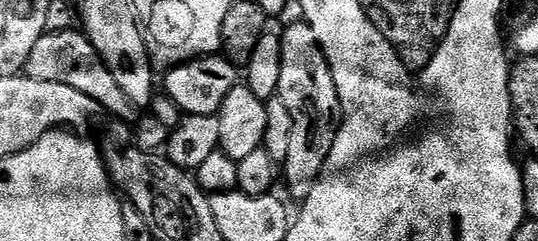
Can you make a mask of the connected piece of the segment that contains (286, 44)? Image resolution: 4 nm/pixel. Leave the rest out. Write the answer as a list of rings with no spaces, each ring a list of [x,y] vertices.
[[[303,20],[292,22],[282,30],[280,43],[282,44],[282,76],[278,76],[278,96],[290,111],[290,120],[294,120],[294,128],[290,132],[290,152],[288,159],[282,164],[282,178],[288,181],[288,190],[296,200],[303,200],[306,196],[310,196],[310,188],[314,188],[314,184],[320,179],[326,160],[330,156],[330,148],[334,148],[334,140],[338,136],[342,121],[340,101],[338,88],[334,88],[334,76],[330,72],[330,64],[318,44],[318,36],[314,36],[314,28],[310,28]]]

